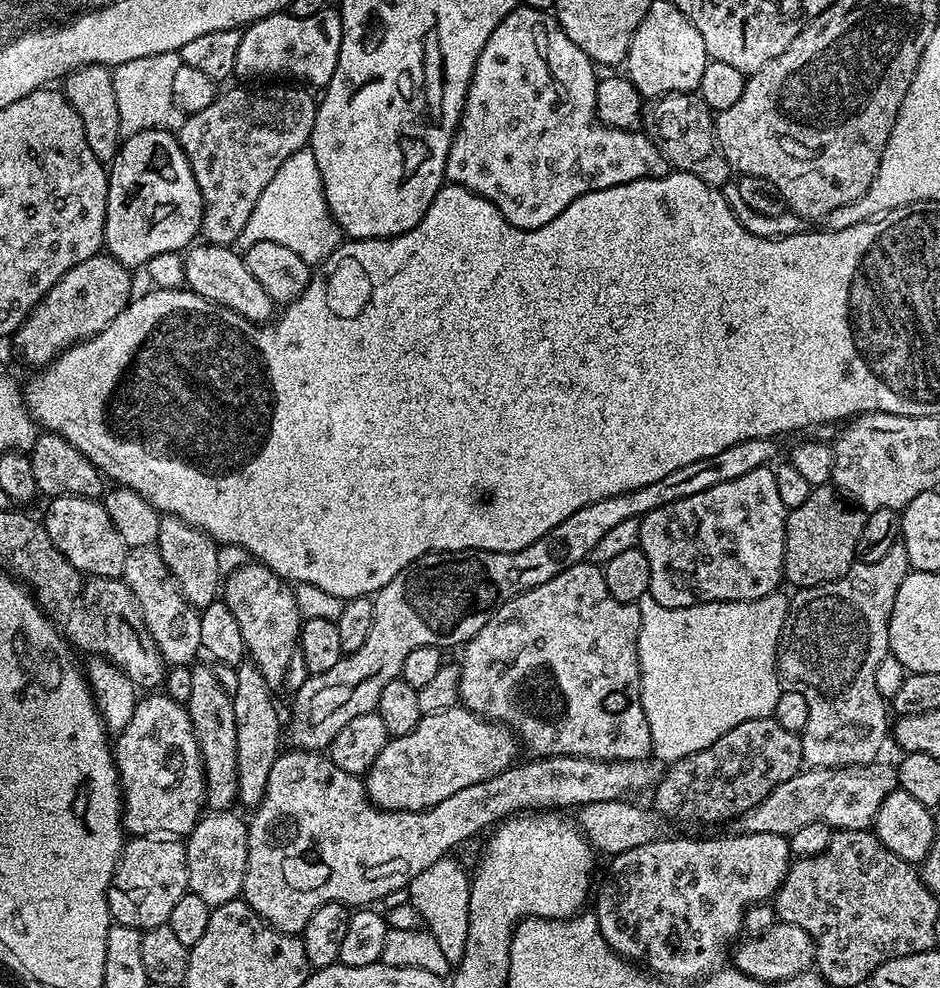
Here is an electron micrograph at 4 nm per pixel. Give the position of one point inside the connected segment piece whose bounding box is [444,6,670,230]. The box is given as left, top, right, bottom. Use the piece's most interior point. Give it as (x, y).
(529, 140)

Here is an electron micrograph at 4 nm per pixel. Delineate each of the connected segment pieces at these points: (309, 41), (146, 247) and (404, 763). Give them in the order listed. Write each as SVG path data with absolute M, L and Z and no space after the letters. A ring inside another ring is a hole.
M326 6L311 18L290 19L287 11L277 12L243 29L235 75L285 76L288 79L285 81L299 82L316 90L323 89L338 66L343 37L340 14L335 7Z
M148 129L125 135L108 172L108 201L104 223L104 248L107 255L122 262L129 270L136 270L136 267L139 269L155 255L179 253L187 249L200 236L203 217L202 194L198 190L198 182L194 182L190 162L179 139L166 129Z
M463 706L429 712L421 715L416 728L410 730L410 734L393 736L386 746L382 746L382 754L374 758L363 777L364 789L369 800L376 807L385 808L387 812L420 812L424 808L433 808L446 802L450 794L458 794L458 790L466 790L466 786L474 786L513 767L517 759L516 748L518 749L518 740L512 729L486 720L483 716L476 716Z

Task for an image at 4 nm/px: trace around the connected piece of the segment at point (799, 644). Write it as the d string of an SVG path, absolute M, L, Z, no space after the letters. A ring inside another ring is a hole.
M897 542L886 554L886 558L878 558L878 562L869 564L855 563L842 574L842 578L831 580L825 584L819 584L813 588L801 588L793 595L788 602L788 617L784 623L784 629L780 635L780 644L776 648L776 674L780 677L780 683L787 690L798 690L802 698L806 698L806 703L810 705L810 718L806 721L804 731L800 736L801 758L803 763L810 768L852 768L856 764L870 764L877 759L876 756L884 748L884 739L890 736L890 708L886 703L886 697L878 694L878 686L874 686L874 674L878 670L878 662L882 658L889 656L888 651L888 623L890 614L894 610L894 598L898 594L898 586L908 577L910 569L904 545Z

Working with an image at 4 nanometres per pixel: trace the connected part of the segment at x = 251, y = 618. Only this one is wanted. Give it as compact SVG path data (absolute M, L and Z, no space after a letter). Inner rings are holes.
M248 563L252 564L244 564L241 568L234 569L229 576L227 573L223 577L222 599L226 606L230 606L230 614L234 614L234 619L238 622L239 629L242 630L242 642L246 649L247 659L254 666L258 666L262 678L266 678L266 682L273 690L276 690L284 684L292 657L297 655L302 617L298 610L293 585L289 581L283 580L278 574L271 572L265 564Z

